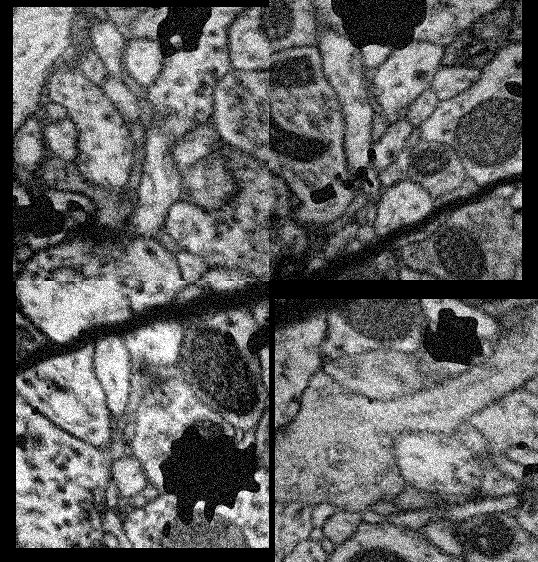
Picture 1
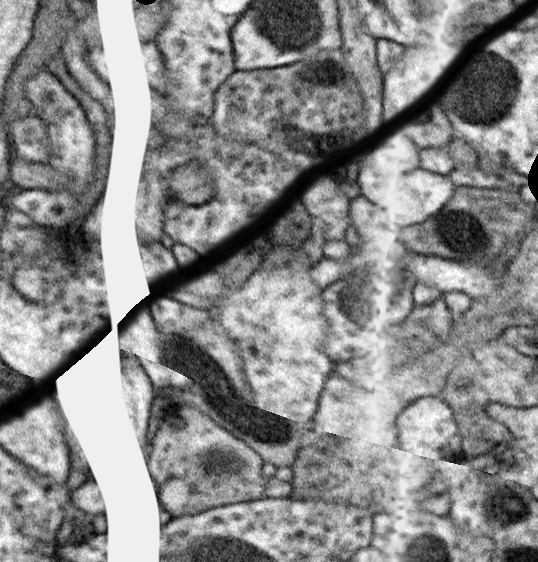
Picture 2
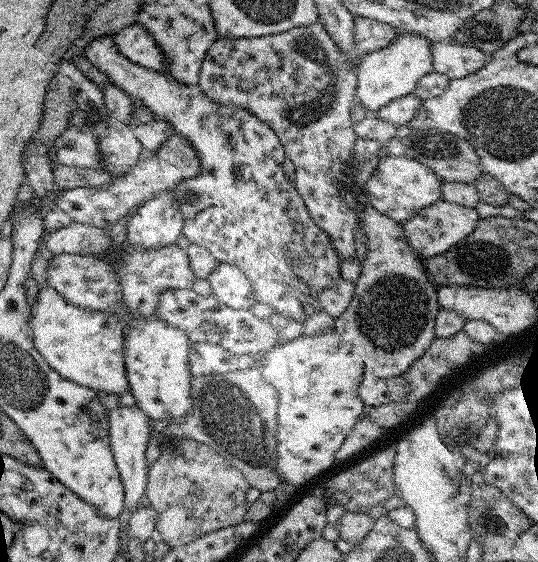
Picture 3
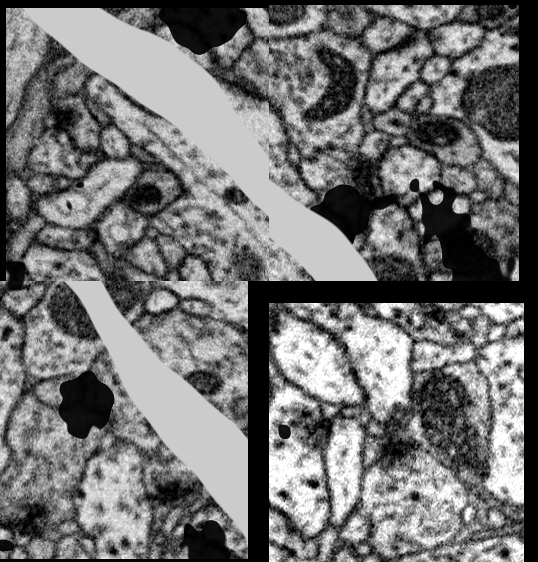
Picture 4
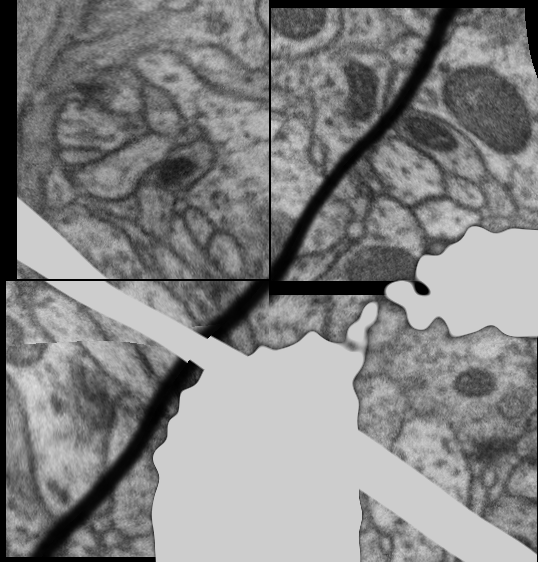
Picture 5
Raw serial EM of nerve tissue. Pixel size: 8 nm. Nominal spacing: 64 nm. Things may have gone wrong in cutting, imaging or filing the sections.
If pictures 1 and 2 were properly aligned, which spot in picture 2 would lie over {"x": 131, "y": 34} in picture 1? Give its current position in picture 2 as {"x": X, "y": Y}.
{"x": 92, "y": 32}

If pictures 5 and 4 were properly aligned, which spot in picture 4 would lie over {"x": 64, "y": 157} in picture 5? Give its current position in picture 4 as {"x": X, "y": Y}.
{"x": 32, "y": 185}

